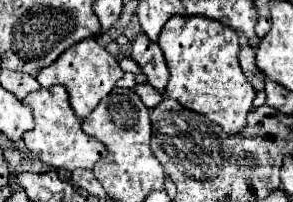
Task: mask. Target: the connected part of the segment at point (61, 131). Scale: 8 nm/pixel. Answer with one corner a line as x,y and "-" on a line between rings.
51,86
51,88
41,88
37,92
31,92
27,98
23,98
23,104
31,106
35,118
35,130
27,132
23,136
23,142
27,150
33,156
37,156
43,164
49,164
53,168
65,168
65,170
77,170
77,168
91,170
97,160
107,156
105,146
81,130
81,124
73,114
73,108
69,106
67,90
63,86

